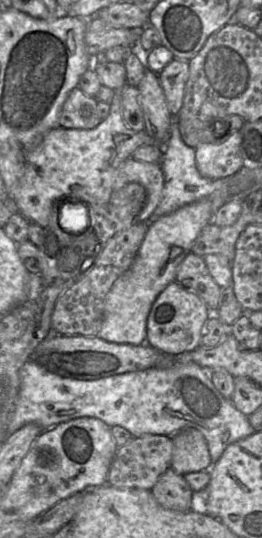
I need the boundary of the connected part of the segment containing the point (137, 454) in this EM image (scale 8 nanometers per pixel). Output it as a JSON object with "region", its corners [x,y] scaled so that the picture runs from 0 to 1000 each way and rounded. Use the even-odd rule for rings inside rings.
{"region":[[[550,809],[504,812],[454,831],[420,864],[408,898],[443,907],[534,907],[576,911],[603,888],[653,870],[660,825],[645,810]]]}

